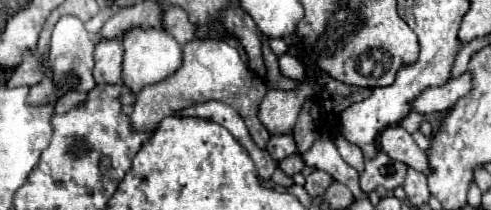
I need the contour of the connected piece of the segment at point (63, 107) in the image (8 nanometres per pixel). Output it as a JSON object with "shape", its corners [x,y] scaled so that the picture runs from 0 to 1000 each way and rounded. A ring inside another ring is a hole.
{"shape":[[[136,433],[132,452],[124,452],[112,490],[112,538],[136,538],[149,510],[173,500],[177,481],[177,443],[173,433]]]}

